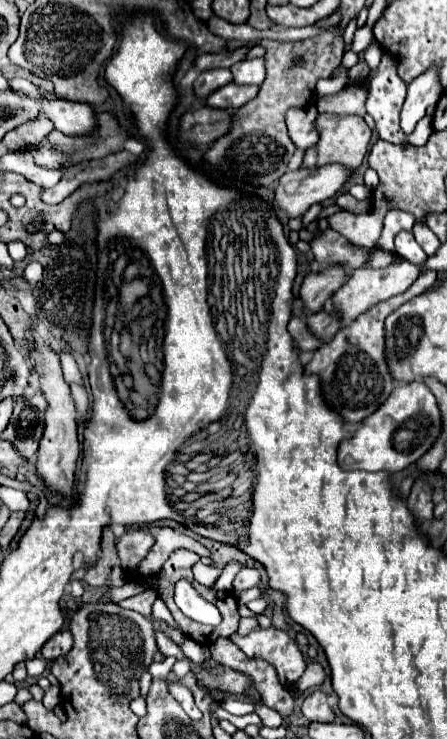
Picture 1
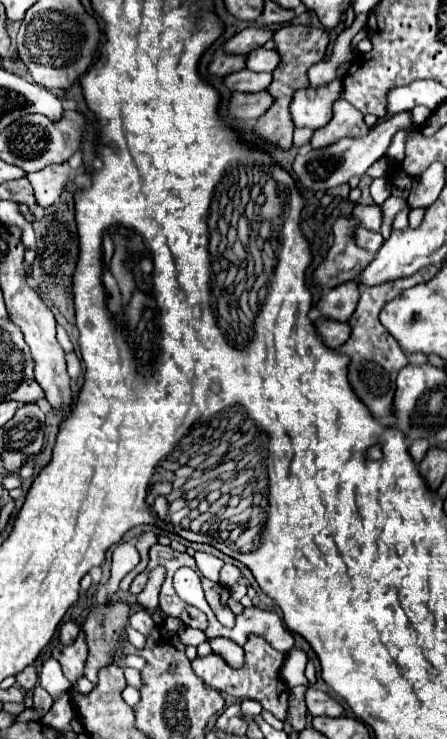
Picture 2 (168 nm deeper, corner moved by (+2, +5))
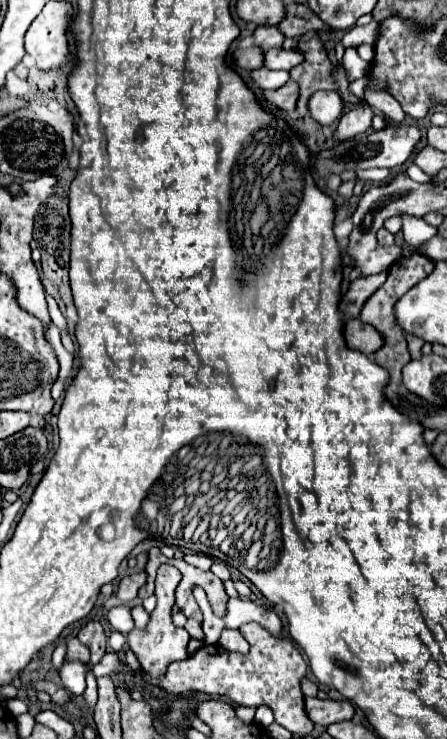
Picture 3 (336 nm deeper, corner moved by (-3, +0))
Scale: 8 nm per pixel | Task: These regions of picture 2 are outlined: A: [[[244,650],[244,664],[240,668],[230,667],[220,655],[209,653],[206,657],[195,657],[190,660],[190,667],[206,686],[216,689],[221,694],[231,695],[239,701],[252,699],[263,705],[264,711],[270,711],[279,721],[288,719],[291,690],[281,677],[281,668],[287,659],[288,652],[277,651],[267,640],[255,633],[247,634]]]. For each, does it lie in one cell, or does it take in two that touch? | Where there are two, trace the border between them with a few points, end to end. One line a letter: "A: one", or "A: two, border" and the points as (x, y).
A: one

